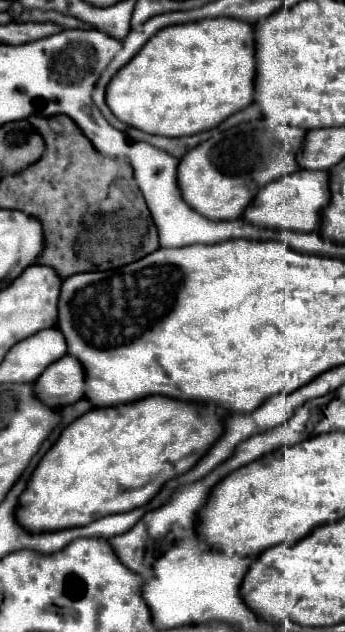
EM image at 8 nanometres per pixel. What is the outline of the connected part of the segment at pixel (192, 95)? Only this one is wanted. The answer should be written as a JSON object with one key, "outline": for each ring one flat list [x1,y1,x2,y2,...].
{"outline":[[219,18,219,20,199,20,195,24,179,24,179,26,167,26,163,30,159,30,143,48,139,54,135,54,123,68,119,68,119,74,115,74,111,78,111,82,107,84,105,90,105,102,109,106,109,110,115,114,117,120,125,122,131,128,137,128,141,132,147,134,157,134,157,136,167,136,167,138,179,138,179,136,193,136,205,130,211,130,215,126,219,126,227,116,243,110,245,106,249,106,253,102,253,78,255,78,255,64,253,64,253,26,251,24,239,24,239,20,227,20,227,18]]}

